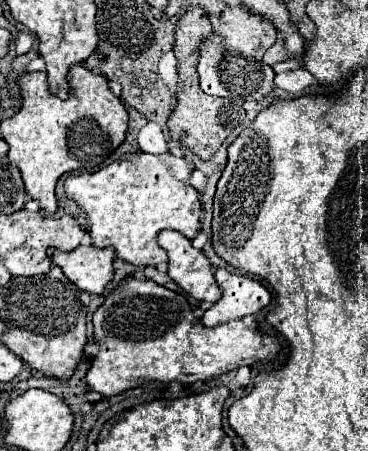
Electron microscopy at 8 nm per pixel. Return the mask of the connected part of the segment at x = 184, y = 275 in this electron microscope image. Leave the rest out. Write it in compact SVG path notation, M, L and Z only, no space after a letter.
M165 229L159 233L159 245L169 255L169 277L183 291L199 301L209 303L215 303L221 297L209 259L203 255L203 251L195 249L185 235Z

